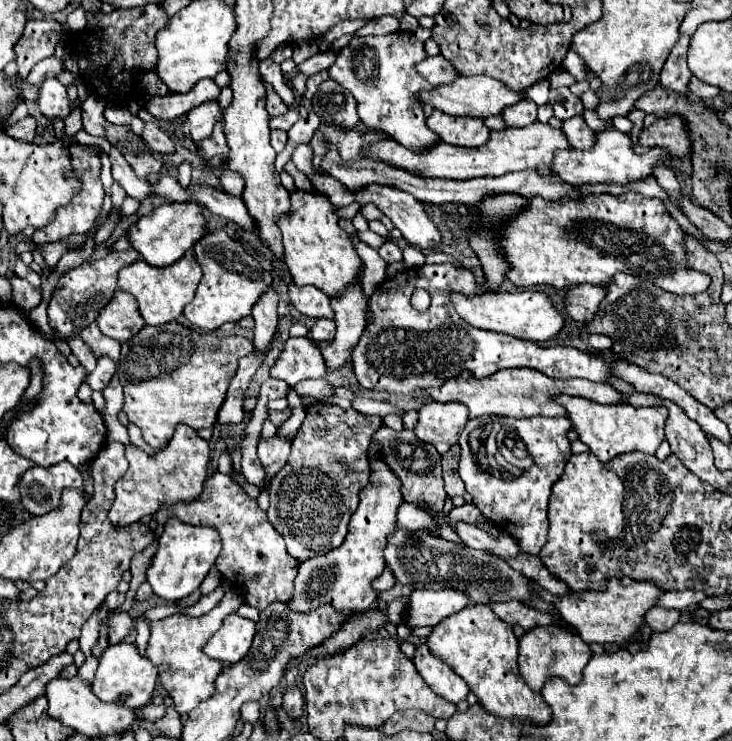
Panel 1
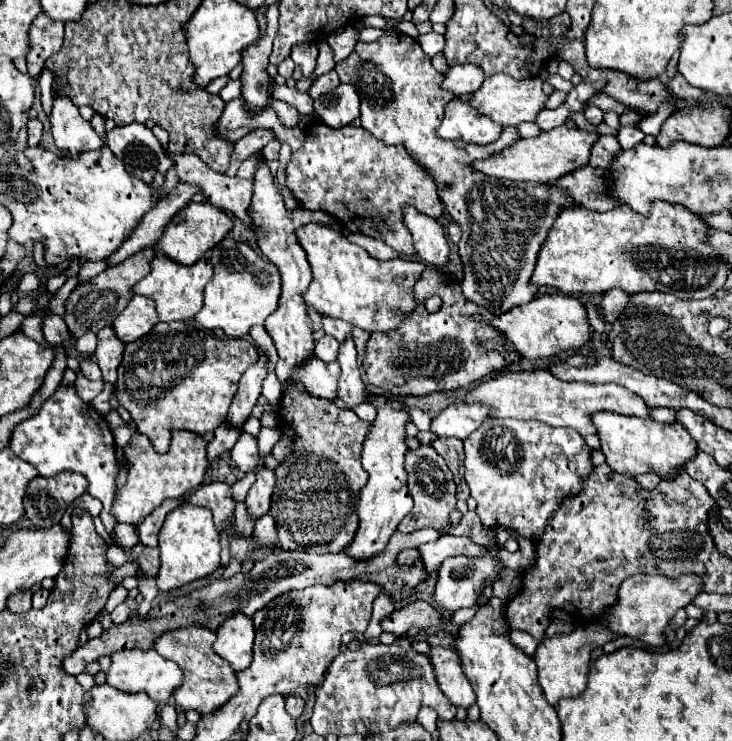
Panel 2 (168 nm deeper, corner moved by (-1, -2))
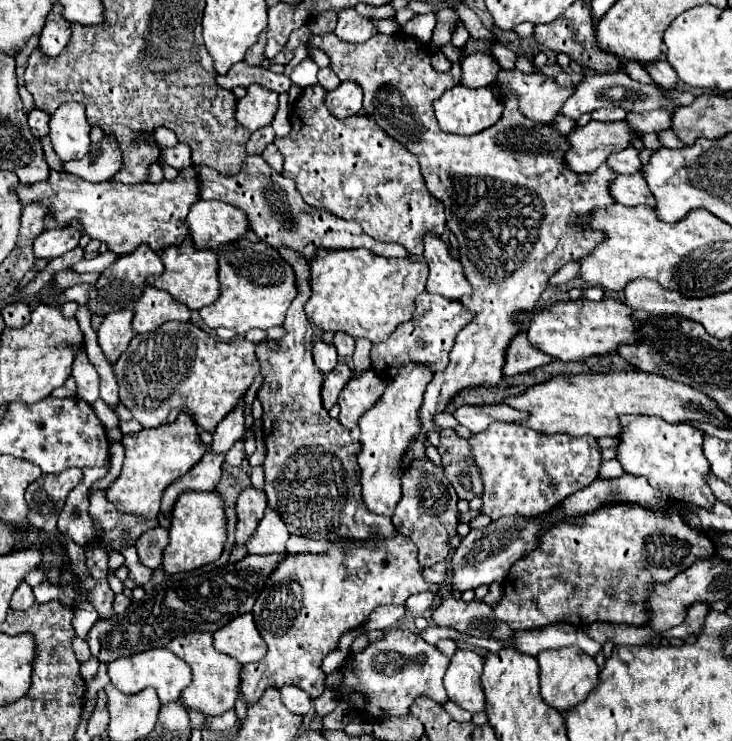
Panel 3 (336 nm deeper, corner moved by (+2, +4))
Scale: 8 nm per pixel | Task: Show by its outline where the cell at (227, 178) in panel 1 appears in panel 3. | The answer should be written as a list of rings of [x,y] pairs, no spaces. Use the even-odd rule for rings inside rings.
[[[268,125],[268,127],[262,127],[262,129],[254,131],[254,133],[252,133],[252,137],[248,139],[248,145],[246,145],[248,155],[262,155],[262,151],[266,149],[266,145],[268,145],[268,143],[272,143],[274,139],[276,139],[276,135],[274,135],[272,125]]]

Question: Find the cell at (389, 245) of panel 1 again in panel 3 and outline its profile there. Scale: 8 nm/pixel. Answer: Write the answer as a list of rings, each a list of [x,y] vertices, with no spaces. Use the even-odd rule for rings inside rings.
[[[248,155],[244,159],[242,171],[238,175],[226,177],[216,173],[210,167],[204,165],[194,165],[198,171],[200,179],[200,195],[202,199],[216,199],[222,203],[230,203],[234,207],[240,207],[250,221],[250,229],[270,247],[280,249],[280,247],[290,247],[296,249],[308,263],[312,257],[316,257],[318,249],[356,249],[364,247],[372,251],[374,255],[382,255],[388,259],[408,259],[410,255],[406,253],[404,247],[396,243],[380,243],[366,235],[356,221],[344,221],[332,213],[326,213],[324,209],[312,209],[306,205],[296,191],[296,185],[292,179],[282,177],[276,173],[260,155]]]

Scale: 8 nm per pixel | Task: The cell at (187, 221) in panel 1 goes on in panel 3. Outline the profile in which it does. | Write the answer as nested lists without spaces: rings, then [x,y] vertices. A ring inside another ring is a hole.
[[[202,199],[192,205],[188,213],[188,227],[190,227],[190,237],[196,249],[214,249],[214,251],[228,241],[236,241],[244,237],[250,229],[246,213],[242,209],[222,201],[202,201]]]

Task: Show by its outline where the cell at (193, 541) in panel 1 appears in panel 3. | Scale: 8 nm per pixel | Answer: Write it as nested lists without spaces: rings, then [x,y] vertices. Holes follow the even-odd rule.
[[[184,491],[172,509],[170,543],[164,549],[162,567],[166,573],[192,571],[216,561],[226,543],[226,511],[224,497],[218,491]]]

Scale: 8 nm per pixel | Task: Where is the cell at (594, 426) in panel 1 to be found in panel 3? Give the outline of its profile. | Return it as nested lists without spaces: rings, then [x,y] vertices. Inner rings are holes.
[[[624,415],[620,417],[622,435],[618,447],[618,461],[630,475],[642,475],[650,485],[666,493],[674,501],[686,501],[702,509],[710,509],[716,503],[716,497],[706,483],[710,475],[710,463],[702,453],[704,433],[688,423],[668,423],[662,417],[638,417]]]

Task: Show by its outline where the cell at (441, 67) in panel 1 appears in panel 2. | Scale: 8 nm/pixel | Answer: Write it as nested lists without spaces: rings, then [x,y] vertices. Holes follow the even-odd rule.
[[[453,65],[447,69],[447,73],[443,75],[443,83],[441,87],[445,91],[451,91],[453,95],[461,97],[461,95],[471,95],[473,91],[477,91],[485,79],[483,71],[477,65]]]

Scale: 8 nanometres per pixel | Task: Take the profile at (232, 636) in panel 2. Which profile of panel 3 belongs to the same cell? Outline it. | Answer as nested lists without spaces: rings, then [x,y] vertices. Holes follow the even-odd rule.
[[[244,613],[224,625],[224,629],[218,629],[214,633],[214,647],[216,651],[234,657],[242,665],[260,661],[260,657],[266,653],[264,639],[254,625],[252,613]]]

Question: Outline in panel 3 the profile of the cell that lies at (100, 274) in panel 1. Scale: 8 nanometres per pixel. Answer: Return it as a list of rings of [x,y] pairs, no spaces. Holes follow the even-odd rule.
[[[140,245],[136,251],[118,257],[98,279],[96,289],[90,293],[90,301],[88,307],[92,313],[112,313],[112,311],[120,311],[124,307],[132,307],[140,297],[142,291],[146,287],[148,277],[152,275],[160,275],[164,273],[164,263],[162,259],[148,247],[148,245]]]

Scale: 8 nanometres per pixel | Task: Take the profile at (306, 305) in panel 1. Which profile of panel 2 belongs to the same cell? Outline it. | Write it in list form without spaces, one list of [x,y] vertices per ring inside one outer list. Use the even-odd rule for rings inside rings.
[[[323,315],[323,331],[325,331],[327,335],[335,337],[337,341],[343,341],[343,339],[349,337],[351,325],[349,325],[349,323],[343,323],[341,319],[327,319],[327,317]]]

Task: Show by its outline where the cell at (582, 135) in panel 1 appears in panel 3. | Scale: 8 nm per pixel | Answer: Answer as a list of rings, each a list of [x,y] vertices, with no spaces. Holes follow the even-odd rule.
[[[628,147],[624,151],[618,151],[614,155],[608,157],[608,165],[612,169],[616,169],[618,173],[624,173],[624,175],[632,175],[632,173],[638,173],[640,171],[640,157],[638,157],[638,151],[634,147]]]

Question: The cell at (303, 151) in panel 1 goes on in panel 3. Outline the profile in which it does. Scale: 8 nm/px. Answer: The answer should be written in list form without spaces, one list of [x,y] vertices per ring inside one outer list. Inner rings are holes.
[[[250,85],[244,99],[236,105],[236,119],[248,129],[256,131],[272,123],[278,109],[278,93],[262,87]]]

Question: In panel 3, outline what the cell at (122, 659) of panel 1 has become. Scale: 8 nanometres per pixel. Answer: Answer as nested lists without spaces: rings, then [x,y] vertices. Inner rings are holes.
[[[150,649],[150,651],[144,651],[144,653],[132,655],[132,657],[116,659],[108,665],[108,675],[112,679],[112,685],[126,695],[134,695],[134,693],[140,693],[146,687],[154,687],[164,705],[170,703],[170,701],[178,701],[182,689],[186,689],[186,685],[192,679],[190,667],[168,649]]]

